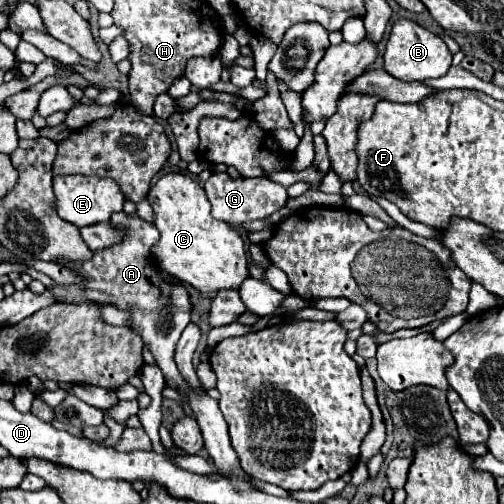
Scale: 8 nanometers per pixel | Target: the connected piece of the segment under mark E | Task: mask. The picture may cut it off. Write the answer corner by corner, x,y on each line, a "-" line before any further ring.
55,175
53,193
55,193
57,215
75,227
87,227
107,221
113,213
121,211
125,203
123,193
113,179
95,177
95,175

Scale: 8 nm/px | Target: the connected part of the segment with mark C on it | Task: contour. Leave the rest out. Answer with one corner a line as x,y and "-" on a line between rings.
167,173
151,187
147,201
153,207
155,227
161,233
151,249
151,255
161,269
169,271
181,283
195,287
199,293
241,287
249,277
245,243
231,225
225,225
211,215
207,195
195,179
181,173

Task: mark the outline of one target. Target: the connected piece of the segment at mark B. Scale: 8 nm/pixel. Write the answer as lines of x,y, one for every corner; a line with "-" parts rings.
399,19
391,29
391,37
383,53
383,69
391,77
397,77
401,81
425,81
433,77
443,77
451,67
451,59
453,55
449,53
441,37
429,33
409,19

